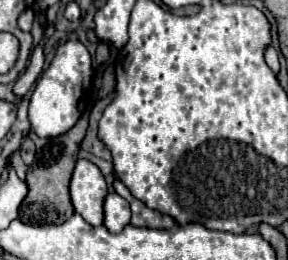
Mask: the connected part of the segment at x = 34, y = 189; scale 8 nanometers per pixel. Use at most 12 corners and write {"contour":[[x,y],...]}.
{"contour":[[90,115],[46,139],[28,171],[20,221],[62,223]]}

